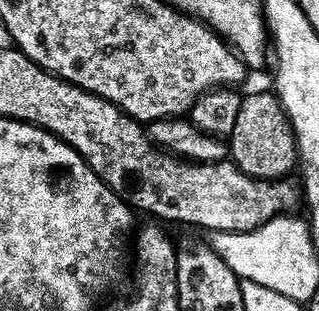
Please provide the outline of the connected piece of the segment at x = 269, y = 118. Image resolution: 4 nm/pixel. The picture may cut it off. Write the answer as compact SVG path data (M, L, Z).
M270 90L242 96L238 118L227 137L230 160L243 173L257 179L286 178L298 164L297 139L280 101Z

